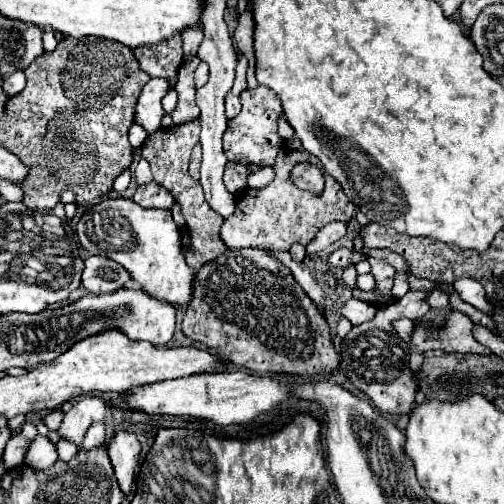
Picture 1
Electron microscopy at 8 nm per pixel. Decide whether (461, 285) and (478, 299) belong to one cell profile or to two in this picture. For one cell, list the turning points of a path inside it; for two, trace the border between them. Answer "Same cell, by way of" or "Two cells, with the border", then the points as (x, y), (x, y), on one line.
Same cell, by way of (476, 299)

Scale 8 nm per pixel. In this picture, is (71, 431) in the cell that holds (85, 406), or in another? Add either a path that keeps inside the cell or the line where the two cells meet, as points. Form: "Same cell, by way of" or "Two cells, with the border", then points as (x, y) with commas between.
Same cell, by way of (76, 419)

